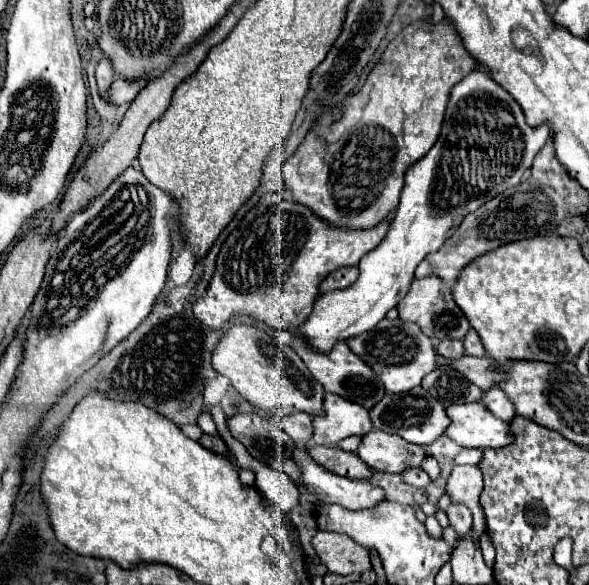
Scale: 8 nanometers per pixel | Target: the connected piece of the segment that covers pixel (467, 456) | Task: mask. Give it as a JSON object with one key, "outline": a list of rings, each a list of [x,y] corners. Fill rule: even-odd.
{"outline":[[[461,450],[457,456],[457,464],[479,464],[481,450]]]}

